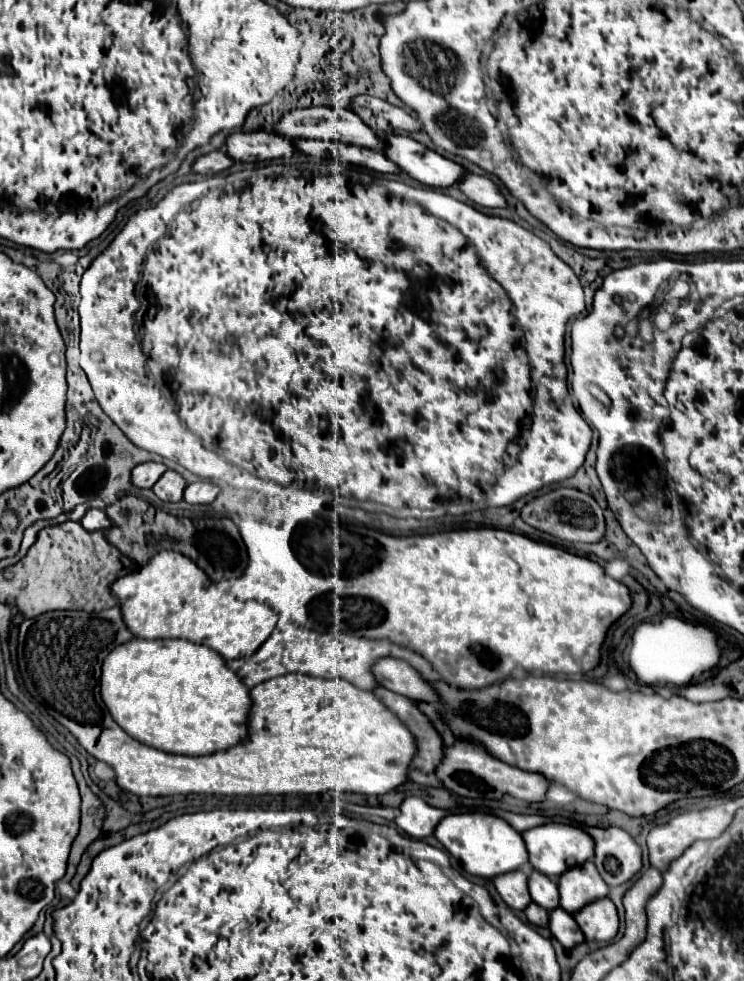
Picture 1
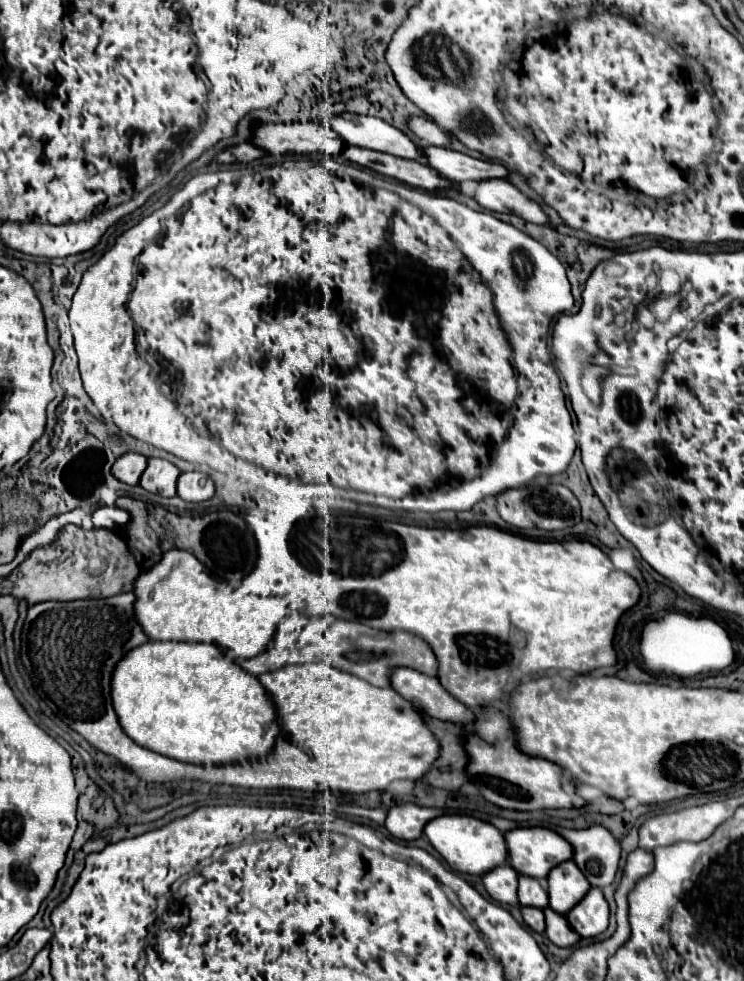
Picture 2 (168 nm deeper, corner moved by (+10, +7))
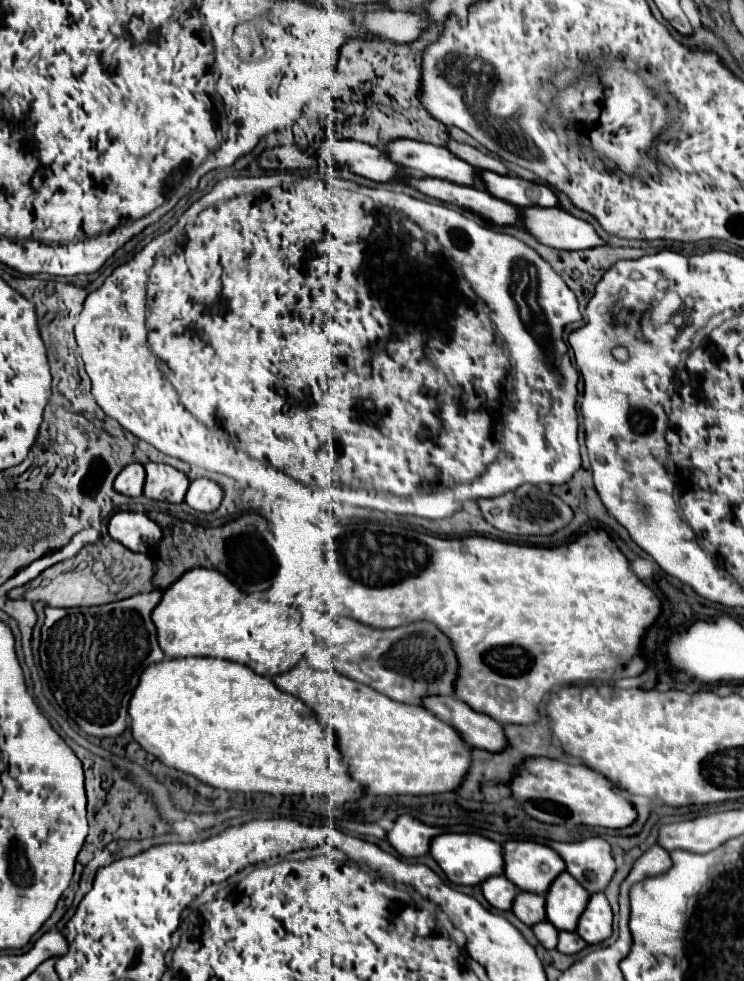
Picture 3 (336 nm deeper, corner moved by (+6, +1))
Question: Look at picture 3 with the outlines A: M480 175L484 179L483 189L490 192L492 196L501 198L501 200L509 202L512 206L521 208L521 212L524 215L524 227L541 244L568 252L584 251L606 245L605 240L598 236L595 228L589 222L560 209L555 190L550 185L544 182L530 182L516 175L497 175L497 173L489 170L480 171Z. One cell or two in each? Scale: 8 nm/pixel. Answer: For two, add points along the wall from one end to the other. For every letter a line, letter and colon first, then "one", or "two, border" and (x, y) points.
A: two, border (558, 207), (531, 206), (521, 209)

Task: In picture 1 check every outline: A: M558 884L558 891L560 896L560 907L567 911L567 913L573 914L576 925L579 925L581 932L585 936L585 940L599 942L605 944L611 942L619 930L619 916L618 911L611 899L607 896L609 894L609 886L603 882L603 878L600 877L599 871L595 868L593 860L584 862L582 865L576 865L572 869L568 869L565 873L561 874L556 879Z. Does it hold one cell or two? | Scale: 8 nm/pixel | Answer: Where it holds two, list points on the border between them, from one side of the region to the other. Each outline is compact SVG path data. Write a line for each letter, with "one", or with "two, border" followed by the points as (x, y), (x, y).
A: two, border (607, 896), (602, 896), (588, 902), (573, 914)

